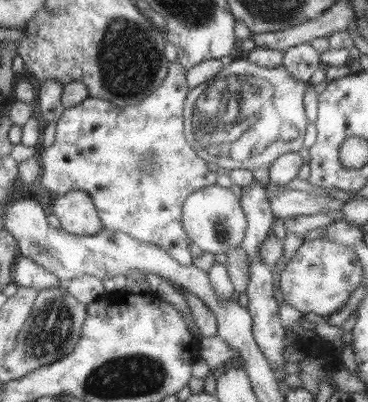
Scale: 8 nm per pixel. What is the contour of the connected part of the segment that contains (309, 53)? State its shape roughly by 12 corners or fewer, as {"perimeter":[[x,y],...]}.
{"perimeter":[[307,42],[282,54],[282,67],[306,84],[319,65]]}

